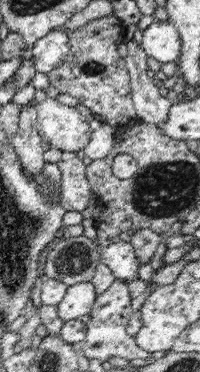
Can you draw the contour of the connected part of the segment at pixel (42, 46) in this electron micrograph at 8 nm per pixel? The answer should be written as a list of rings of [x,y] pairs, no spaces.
[[[60,28],[52,31],[30,47],[34,69],[38,73],[47,74],[58,67],[70,49],[67,33]]]

